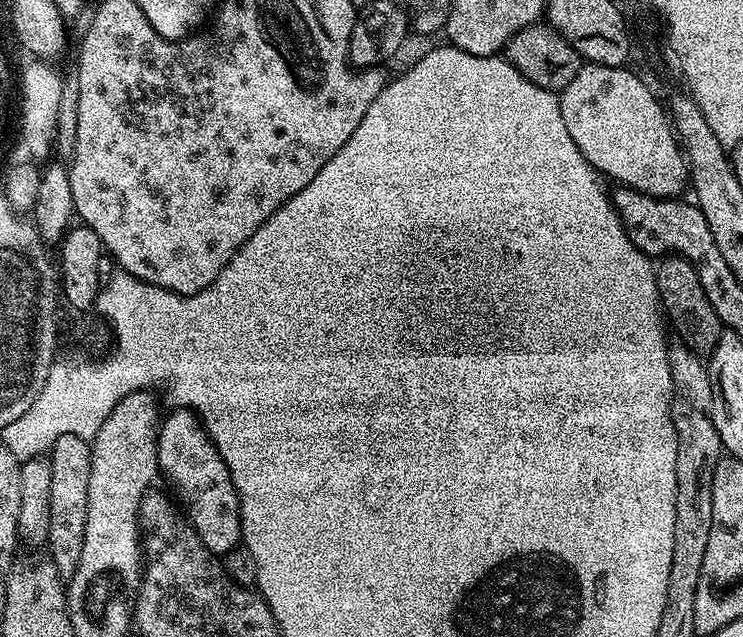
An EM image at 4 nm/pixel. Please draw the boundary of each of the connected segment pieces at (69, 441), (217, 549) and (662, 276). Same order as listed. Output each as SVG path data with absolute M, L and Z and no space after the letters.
M62 434L51 446L50 462L50 534L46 552L54 562L56 572L62 578L70 577L78 570L78 558L82 558L82 538L86 534L88 491L90 490L90 454L92 445L78 438L78 434Z
M176 408L160 421L156 433L156 462L161 477L172 486L187 519L208 550L223 556L241 545L240 503L232 476L212 440L190 408Z
M669 254L655 265L655 270L656 289L662 301L662 312L671 331L673 328L680 332L679 339L690 351L697 354L711 353L720 337L722 325L714 306L710 306L710 298L706 298L706 290L702 290L702 282L694 266L686 262L686 258Z

